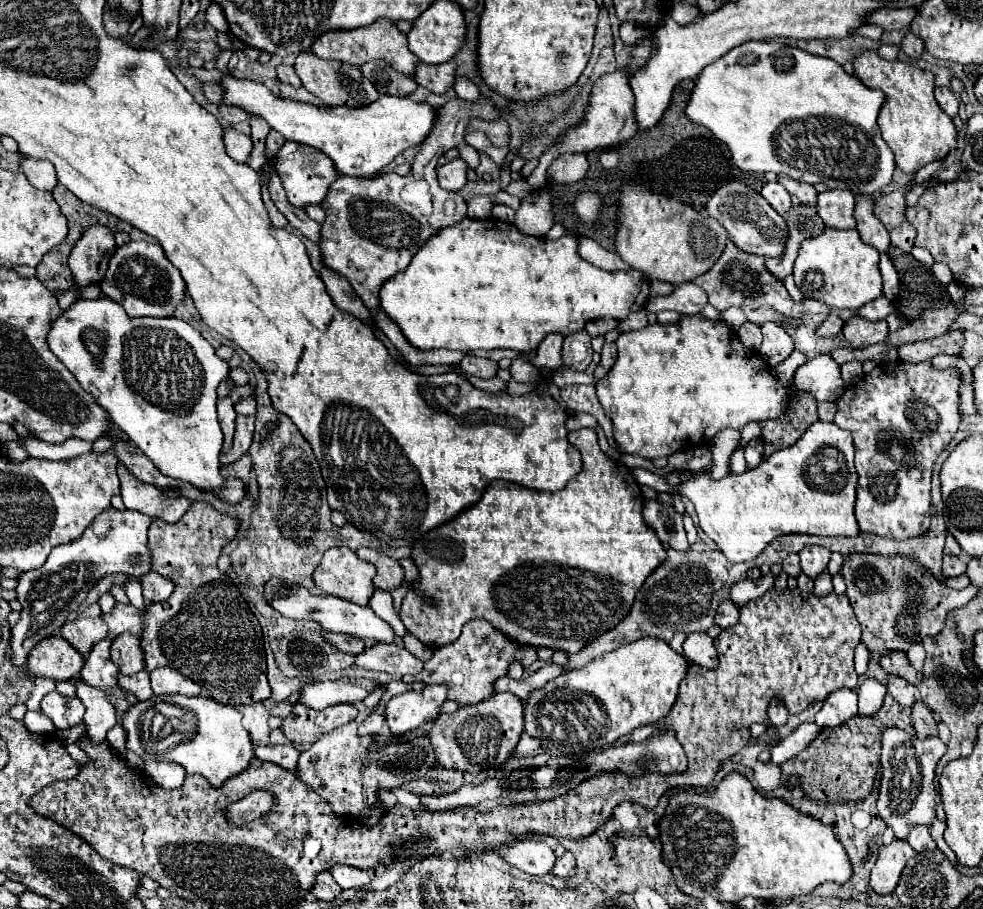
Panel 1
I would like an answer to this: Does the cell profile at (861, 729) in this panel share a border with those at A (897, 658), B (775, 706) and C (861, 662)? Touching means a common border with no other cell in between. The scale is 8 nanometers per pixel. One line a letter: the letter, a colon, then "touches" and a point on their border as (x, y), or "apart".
A: apart
B: apart
C: apart

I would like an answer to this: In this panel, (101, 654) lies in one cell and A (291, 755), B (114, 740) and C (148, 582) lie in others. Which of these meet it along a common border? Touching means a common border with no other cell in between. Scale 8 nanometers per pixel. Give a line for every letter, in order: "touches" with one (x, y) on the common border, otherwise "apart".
A: apart
B: apart
C: apart

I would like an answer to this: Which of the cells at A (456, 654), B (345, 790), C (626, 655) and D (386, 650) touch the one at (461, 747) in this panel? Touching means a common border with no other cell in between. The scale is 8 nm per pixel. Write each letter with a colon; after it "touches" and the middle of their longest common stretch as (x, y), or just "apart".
A: touches (479, 700)
B: touches (431, 748)
C: touches (523, 716)
D: apart

